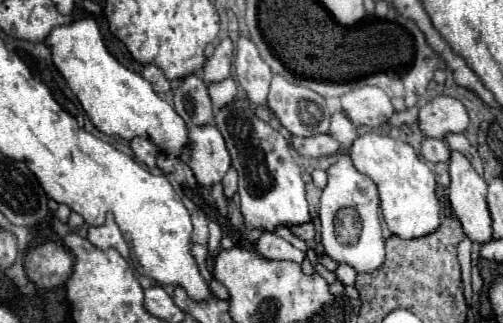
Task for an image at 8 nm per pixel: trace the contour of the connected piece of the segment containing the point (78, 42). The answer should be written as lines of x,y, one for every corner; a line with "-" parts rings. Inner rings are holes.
84,18
72,24
56,26
52,34
44,40
52,50
52,60
60,74
66,78
70,90
78,96
84,110
88,112
92,124
108,134
120,136
124,140
132,140
136,136
148,138
158,146
158,168
164,172
184,170
186,182
190,186
198,186
194,172
188,164
180,160
180,152
188,144
188,128
186,122
176,114
176,110
162,100
148,80
140,74
124,68
104,46
100,30
92,18

